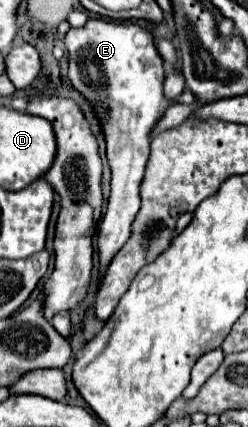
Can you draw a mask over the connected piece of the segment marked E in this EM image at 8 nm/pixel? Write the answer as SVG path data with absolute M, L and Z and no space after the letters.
M90 18L82 28L70 28L64 44L70 54L68 78L72 86L88 98L102 122L106 136L106 156L112 168L108 208L98 228L100 282L108 270L108 262L112 262L116 252L124 246L124 242L128 242L132 222L140 210L138 188L150 154L150 130L172 102L192 104L196 102L196 96L190 90L184 90L174 100L164 98L162 58L156 52L152 34L136 24L118 24L102 18Z

